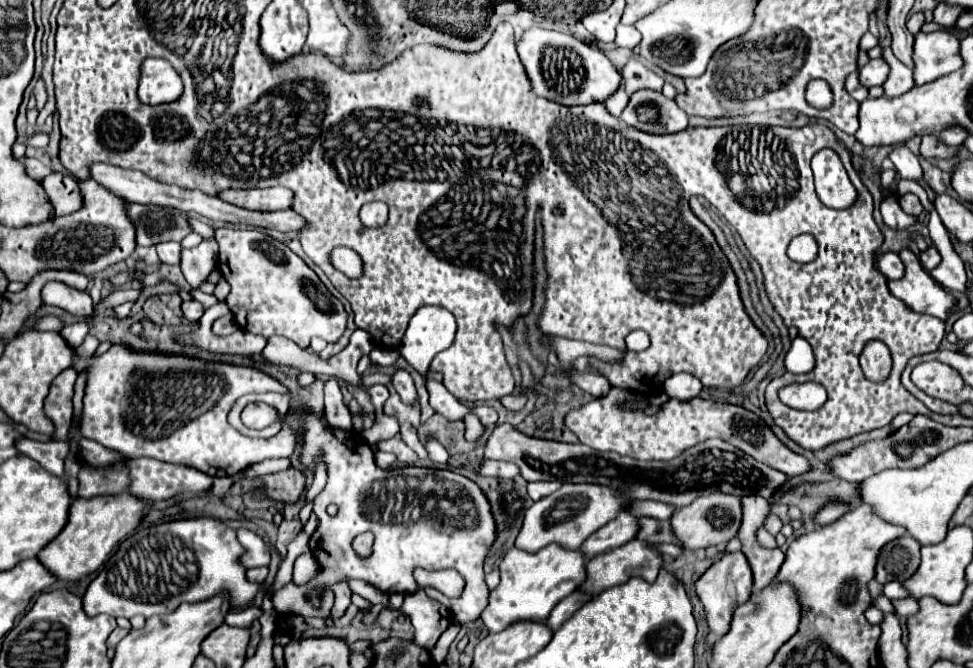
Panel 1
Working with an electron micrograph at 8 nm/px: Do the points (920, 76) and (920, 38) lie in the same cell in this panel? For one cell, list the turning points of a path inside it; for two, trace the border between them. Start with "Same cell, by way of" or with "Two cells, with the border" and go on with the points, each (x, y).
Same cell, by way of (929, 67)

